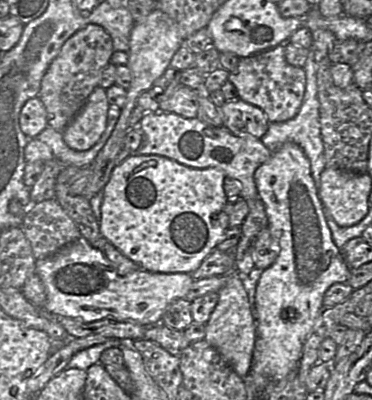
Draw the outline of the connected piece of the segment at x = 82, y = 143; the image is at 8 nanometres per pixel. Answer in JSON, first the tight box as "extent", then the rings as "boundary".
{"extent":[63,86,109,151],"boundary":[[[97,86],[65,128],[63,139],[66,145],[75,151],[91,149],[106,129],[109,106],[106,90]]]}

